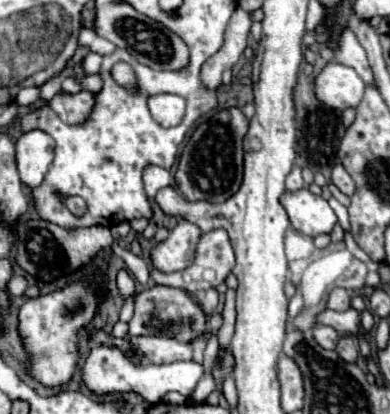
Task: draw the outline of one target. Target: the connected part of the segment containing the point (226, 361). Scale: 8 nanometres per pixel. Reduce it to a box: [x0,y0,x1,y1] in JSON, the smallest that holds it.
[212,347,236,391]

